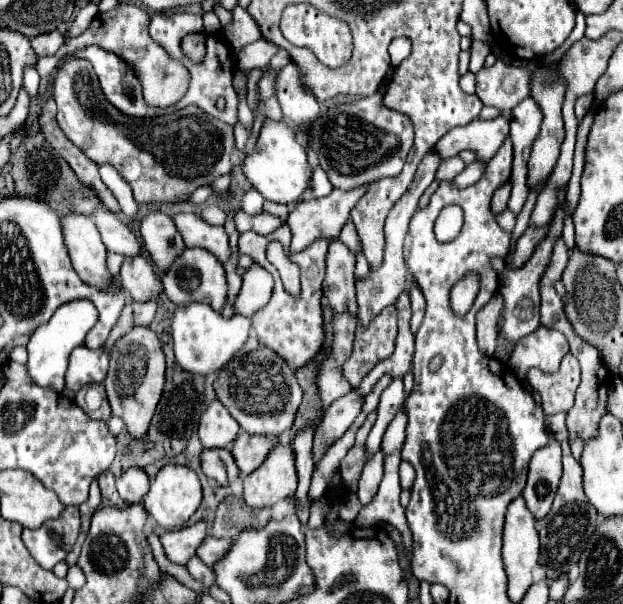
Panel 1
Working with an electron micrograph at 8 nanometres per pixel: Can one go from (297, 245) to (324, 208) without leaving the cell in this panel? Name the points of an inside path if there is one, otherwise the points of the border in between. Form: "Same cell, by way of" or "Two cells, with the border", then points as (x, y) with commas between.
Same cell, by way of (308, 225)

